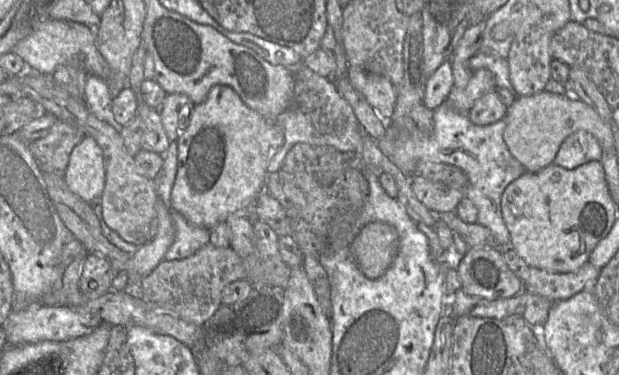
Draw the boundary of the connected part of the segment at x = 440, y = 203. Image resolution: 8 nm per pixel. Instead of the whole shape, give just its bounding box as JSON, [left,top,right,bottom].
[412,176,465,213]

